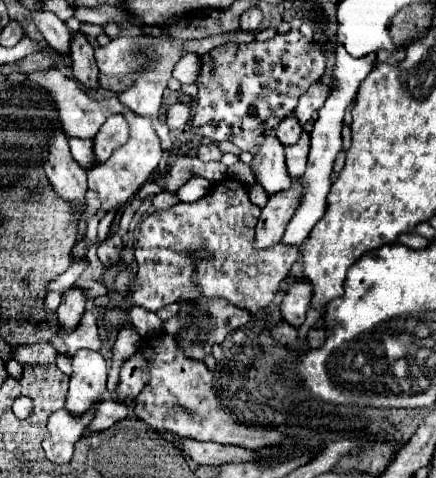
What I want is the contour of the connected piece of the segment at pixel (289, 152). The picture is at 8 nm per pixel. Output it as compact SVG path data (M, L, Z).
M304 130L298 144L286 148L286 166L288 166L288 172L292 178L302 176L302 172L306 170L308 150L310 150L310 134Z

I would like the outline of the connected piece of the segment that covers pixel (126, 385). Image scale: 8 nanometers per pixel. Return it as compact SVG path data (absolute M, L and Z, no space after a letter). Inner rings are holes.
M134 354L130 360L122 364L120 380L116 386L116 394L118 394L116 402L132 400L140 394L140 390L146 386L146 380L148 380L148 368L150 368L150 362L146 362L140 354Z

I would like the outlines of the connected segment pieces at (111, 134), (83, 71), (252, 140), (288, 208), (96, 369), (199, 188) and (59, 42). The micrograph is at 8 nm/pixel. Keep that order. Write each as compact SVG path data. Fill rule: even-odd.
M110 116L106 124L94 138L94 158L96 164L102 164L110 158L110 154L128 140L128 124L122 116Z
M76 34L72 40L72 74L84 86L84 90L94 92L98 90L98 68L94 60L94 48L86 42L82 34Z
M288 30L286 34L276 34L266 42L250 42L236 44L228 42L218 46L200 58L200 72L196 78L198 94L192 106L192 130L210 138L212 142L232 142L242 150L252 150L258 146L262 134L274 130L286 116L290 116L298 104L298 98L310 88L310 84L318 82L326 72L326 50L320 44L308 42L308 38L300 30Z
M298 180L292 182L292 186L268 200L268 204L262 208L262 214L256 224L256 250L266 250L282 240L284 228L290 222L290 216L294 214L298 202L300 202L300 184Z
M80 350L72 358L72 378L66 394L64 408L82 416L90 408L106 398L106 360L98 352Z
M192 178L192 180L188 180L178 192L176 192L176 196L182 200L182 202L194 202L194 200L200 200L202 196L206 196L206 192L210 192L210 188L212 188L212 184L208 182L208 180L204 180L204 178Z
M32 12L32 18L34 18L34 24L38 26L38 30L42 32L44 40L48 42L48 46L54 52L70 54L72 32L58 16L54 16L52 12Z

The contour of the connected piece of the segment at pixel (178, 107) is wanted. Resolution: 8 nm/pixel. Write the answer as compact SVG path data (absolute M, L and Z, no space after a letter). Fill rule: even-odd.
M176 102L168 108L166 114L166 124L170 128L186 128L186 124L190 122L190 106L184 102Z

